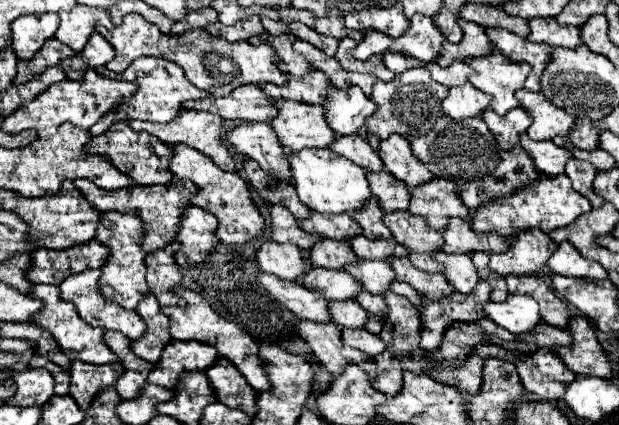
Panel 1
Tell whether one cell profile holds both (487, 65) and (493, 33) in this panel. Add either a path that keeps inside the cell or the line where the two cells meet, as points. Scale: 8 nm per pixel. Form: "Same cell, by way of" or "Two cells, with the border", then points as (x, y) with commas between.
Two cells, with the border (495, 51), (500, 51), (506, 58), (514, 62), (527, 62), (530, 64), (531, 72), (526, 78), (524, 88)

